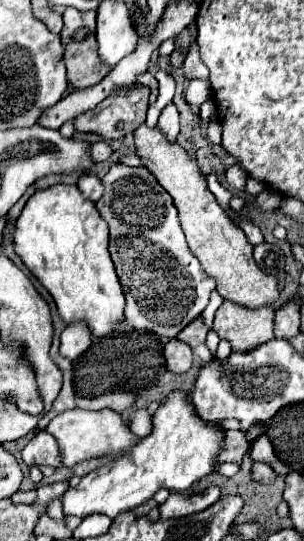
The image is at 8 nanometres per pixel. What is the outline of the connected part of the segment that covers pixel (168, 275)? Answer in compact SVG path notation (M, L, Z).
M115 163L103 177L103 185L105 193L95 205L101 217L109 223L109 253L127 299L125 319L133 329L145 329L161 337L177 337L177 333L207 307L209 295L215 289L215 279L205 273L199 259L189 251L169 193L155 181L151 173L147 173L145 167L133 169Z

